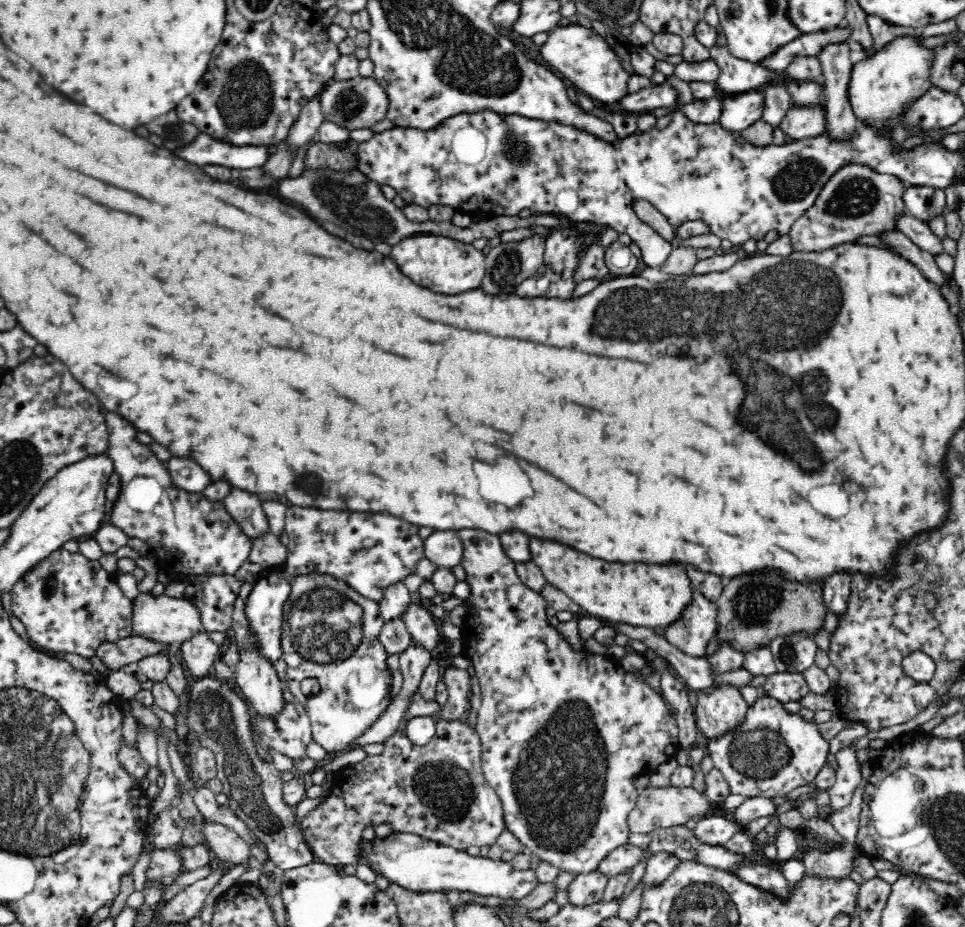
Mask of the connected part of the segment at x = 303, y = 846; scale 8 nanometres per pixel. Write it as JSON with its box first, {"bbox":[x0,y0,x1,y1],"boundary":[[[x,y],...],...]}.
{"bbox":[186,674,317,870],"boundary":[[[214,674],[197,678],[188,692],[186,726],[190,741],[198,740],[200,748],[208,748],[214,753],[218,769],[217,778],[222,782],[221,792],[228,797],[228,807],[252,830],[257,840],[266,845],[268,858],[282,870],[290,870],[315,862],[317,858],[304,839],[294,808],[283,801],[282,773],[273,766],[267,755],[259,754],[257,751],[257,746],[261,744],[261,741],[253,728],[250,708],[246,700],[236,694],[233,685],[221,682]]]}

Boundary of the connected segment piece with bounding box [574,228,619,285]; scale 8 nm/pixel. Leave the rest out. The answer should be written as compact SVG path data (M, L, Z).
M610 228L601 236L591 241L578 257L578 268L574 272L574 283L580 284L584 280L596 279L600 282L606 281L614 276L611 275L604 261L604 254L610 246L617 242L619 233Z

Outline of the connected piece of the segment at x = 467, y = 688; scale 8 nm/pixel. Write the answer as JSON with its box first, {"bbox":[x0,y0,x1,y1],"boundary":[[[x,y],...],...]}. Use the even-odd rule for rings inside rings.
{"bbox":[441,667,471,722],"boundary":[[[454,667],[446,668],[442,681],[448,690],[448,702],[441,706],[442,722],[465,720],[471,708],[471,683],[468,672]]]}

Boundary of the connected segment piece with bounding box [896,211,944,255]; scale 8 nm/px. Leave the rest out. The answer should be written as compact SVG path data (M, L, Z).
M907 211L898 218L896 227L919 248L930 252L930 254L944 253L943 242L932 233L929 224L911 216Z

